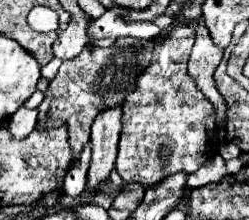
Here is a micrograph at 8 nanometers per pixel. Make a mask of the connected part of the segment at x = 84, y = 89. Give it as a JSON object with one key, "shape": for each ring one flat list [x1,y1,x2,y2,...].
{"shape":[[117,39,111,47,101,49,93,47,93,51,83,49,83,53,71,61,63,61,57,77,49,83,45,91,45,99,39,105,39,127,65,127,69,131,71,149,75,155,75,161,79,159,79,153,83,145,89,141,89,129,93,123,93,117,101,109,123,105,129,89,133,89,137,73,149,65,149,55,153,51,153,45,157,39,151,41,139,41,139,39]]}

